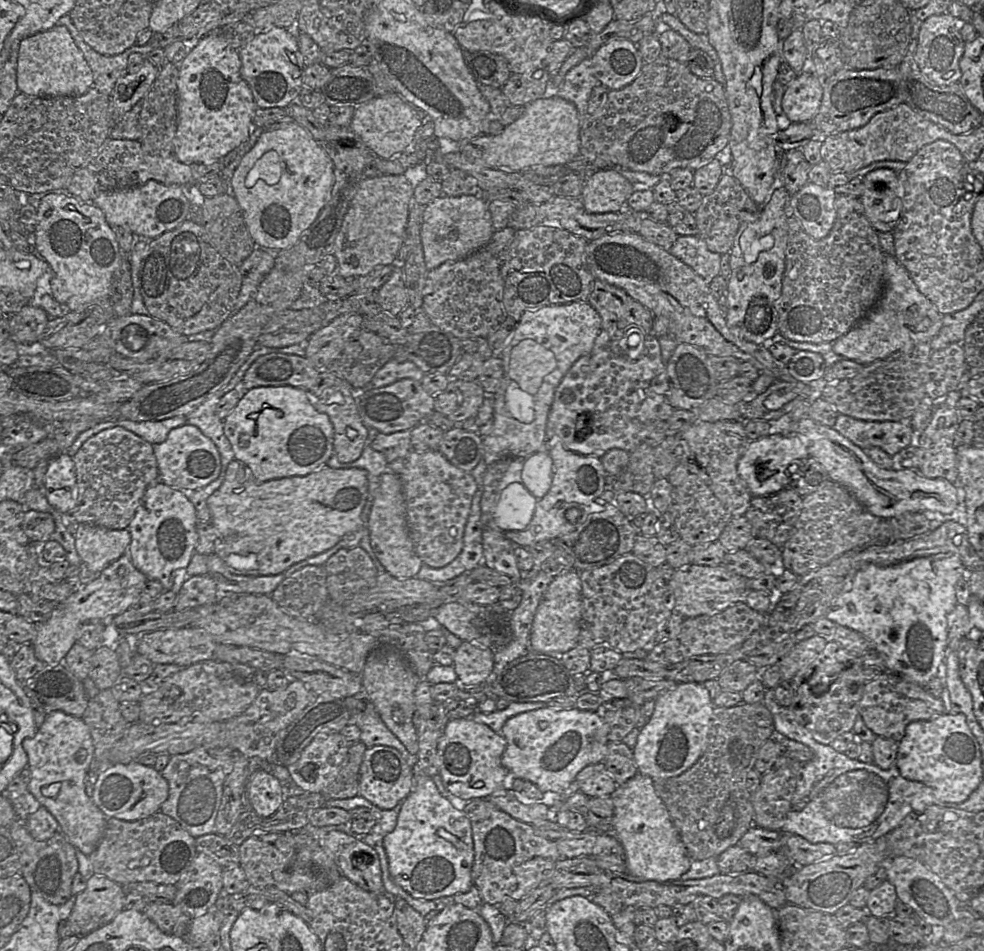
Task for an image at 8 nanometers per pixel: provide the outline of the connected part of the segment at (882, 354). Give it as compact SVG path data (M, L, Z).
M886 255L880 299L853 328L836 339L832 347L841 357L868 365L897 352L909 351L917 344L930 342L941 329L942 317L937 307L919 291L897 258Z

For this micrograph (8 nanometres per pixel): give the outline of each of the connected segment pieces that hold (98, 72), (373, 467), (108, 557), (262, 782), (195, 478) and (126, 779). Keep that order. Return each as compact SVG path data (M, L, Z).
M69 14L59 19L58 25L65 26L69 30L75 44L82 52L93 73L93 87L108 97L111 97L116 81L128 74L127 60L129 55L139 53L146 57L153 50L149 41L143 46L135 44L117 55L102 55L84 42Z
M366 445L360 457L349 463L341 463L333 454L326 462L326 465L332 468L361 468L367 471L368 489L366 492L366 501L362 509L362 513L368 514L374 500L374 492L378 487L380 477L389 470L389 463L379 451L374 450L369 445Z
M80 523L74 537L82 562L96 574L126 554L131 542L128 529L111 530L89 523Z
M258 770L248 778L245 793L252 809L261 818L272 816L287 797L279 779L264 770Z
M185 423L169 431L166 440L153 445L159 480L190 493L214 481L220 473L221 461L217 447L196 426Z
M137 761L118 763L101 770L96 777L92 800L107 818L136 821L159 811L167 800L169 785L162 774Z

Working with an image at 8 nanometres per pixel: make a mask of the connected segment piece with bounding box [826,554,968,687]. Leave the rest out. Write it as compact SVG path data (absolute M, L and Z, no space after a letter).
M937 554L917 557L892 566L869 564L856 571L850 578L847 590L832 602L826 617L837 625L855 630L869 639L881 653L888 671L924 687L932 678L940 675L947 653L948 630L953 612L958 605L956 584L966 578L968 569L957 554Z

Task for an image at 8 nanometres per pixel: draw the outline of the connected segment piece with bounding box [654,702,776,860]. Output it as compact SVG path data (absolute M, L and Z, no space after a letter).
M743 702L729 708L715 706L709 741L703 755L682 774L654 781L655 791L666 805L691 860L718 857L729 847L739 844L742 836L754 825L754 807L747 788L748 773L754 769L762 745L775 737L774 718L764 703Z

